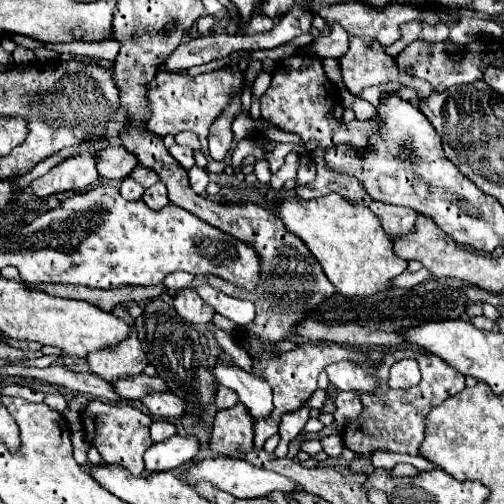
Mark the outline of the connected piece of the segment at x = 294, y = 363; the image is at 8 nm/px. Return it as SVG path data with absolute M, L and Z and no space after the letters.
M299 343L295 349L281 353L279 357L271 357L271 359L263 359L263 361L255 361L253 363L253 373L261 375L273 389L273 405L275 409L271 411L271 415L267 415L265 419L255 419L253 423L253 433L255 433L255 447L253 449L263 449L263 443L279 433L279 423L281 423L281 415L289 413L289 411L297 411L299 407L303 407L309 397L313 395L313 391L317 389L317 375L331 363L335 361L343 361L343 359L353 359L353 361L363 361L365 355L361 355L359 351L349 351L341 345L315 345L315 343Z

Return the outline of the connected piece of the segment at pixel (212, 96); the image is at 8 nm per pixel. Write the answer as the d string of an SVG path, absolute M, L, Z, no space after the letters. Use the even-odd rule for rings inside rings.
M237 65L223 67L219 71L201 73L201 75L187 75L187 73L173 73L173 71L159 71L157 77L149 83L149 107L153 111L151 119L147 121L147 129L165 137L167 133L177 135L181 131L195 131L203 145L203 155L209 159L207 151L207 135L211 123L223 113L223 109L231 103L233 95L239 95L243 89L243 71Z

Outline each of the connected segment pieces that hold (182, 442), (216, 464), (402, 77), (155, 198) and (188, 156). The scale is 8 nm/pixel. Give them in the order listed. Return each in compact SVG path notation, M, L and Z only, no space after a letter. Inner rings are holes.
M173 435L161 443L153 443L145 451L145 469L151 473L171 471L193 461L199 453L199 439L191 435Z
M215 455L215 457L207 457L203 461L197 461L193 463L189 469L185 469L181 473L181 479L187 479L191 485L195 483L201 483L201 481L207 481L211 485L215 485L217 489L225 491L225 493L231 493L233 497L237 499L253 499L253 497L263 497L263 495L269 495L273 491L283 491L283 493L293 493L299 489L297 483L293 483L291 479L285 479L283 475L275 473L275 471L267 471L267 469L261 469L261 467L255 467L251 463L247 463L245 459L227 459L227 457L221 457L221 455Z
M351 37L349 39L349 51L339 57L339 67L341 67L341 75L343 75L343 83L345 87L353 93L353 95L359 95L363 87L371 87L371 85L383 85L387 81L397 81L397 83L403 83L405 87L415 87L419 93L421 93L421 99L423 97L429 97L433 93L433 87L423 81L423 79L417 79L413 75L407 75L405 71L401 71L395 63L393 57L389 57L383 47L375 41L375 39L365 39L365 37Z
M161 181L155 183L153 187L145 189L143 201L145 201L151 209L163 209L163 207L169 203L169 199L167 199L167 187L165 187Z
M171 145L169 147L169 153L181 163L181 167L185 169L191 169L195 165L195 159L193 159L193 149L191 147L183 147L183 145Z

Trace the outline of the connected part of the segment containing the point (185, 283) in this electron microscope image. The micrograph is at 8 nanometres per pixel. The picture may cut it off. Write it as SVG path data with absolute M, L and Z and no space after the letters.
M175 271L175 273L171 273L171 275L167 275L165 277L165 285L167 285L167 289L169 291L179 291L179 289L185 289L185 287L191 287L193 285L193 281L195 281L195 275L191 275L191 273L183 273L183 271Z

